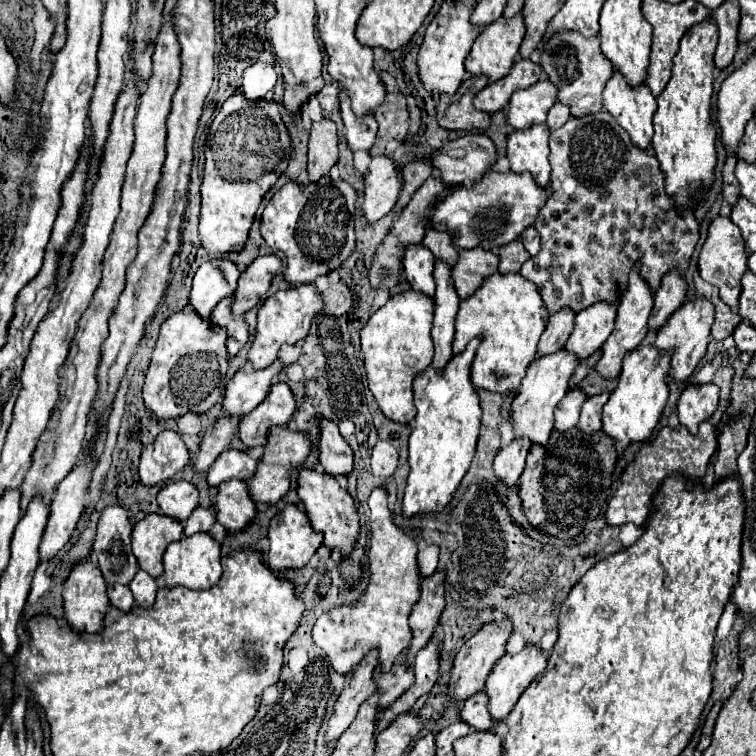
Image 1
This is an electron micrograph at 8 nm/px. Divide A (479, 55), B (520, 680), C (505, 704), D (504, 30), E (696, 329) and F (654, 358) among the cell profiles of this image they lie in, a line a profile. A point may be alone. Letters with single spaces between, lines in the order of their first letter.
A D
B C
E
F

